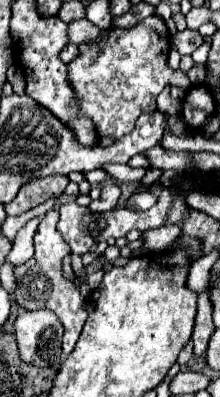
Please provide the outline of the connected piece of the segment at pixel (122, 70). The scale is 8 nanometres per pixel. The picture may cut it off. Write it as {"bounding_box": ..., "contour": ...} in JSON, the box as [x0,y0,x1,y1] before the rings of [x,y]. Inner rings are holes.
{"bounding_box":[68,18,192,140],"contour":[[[162,18],[160,34],[144,24],[128,30],[108,28],[100,30],[100,40],[78,46],[78,56],[68,64],[68,84],[80,100],[80,112],[94,122],[98,138],[120,140],[132,132],[140,114],[156,110],[156,98],[168,84],[176,84],[184,92],[192,86],[186,72],[168,66],[168,52],[170,34]]]}

